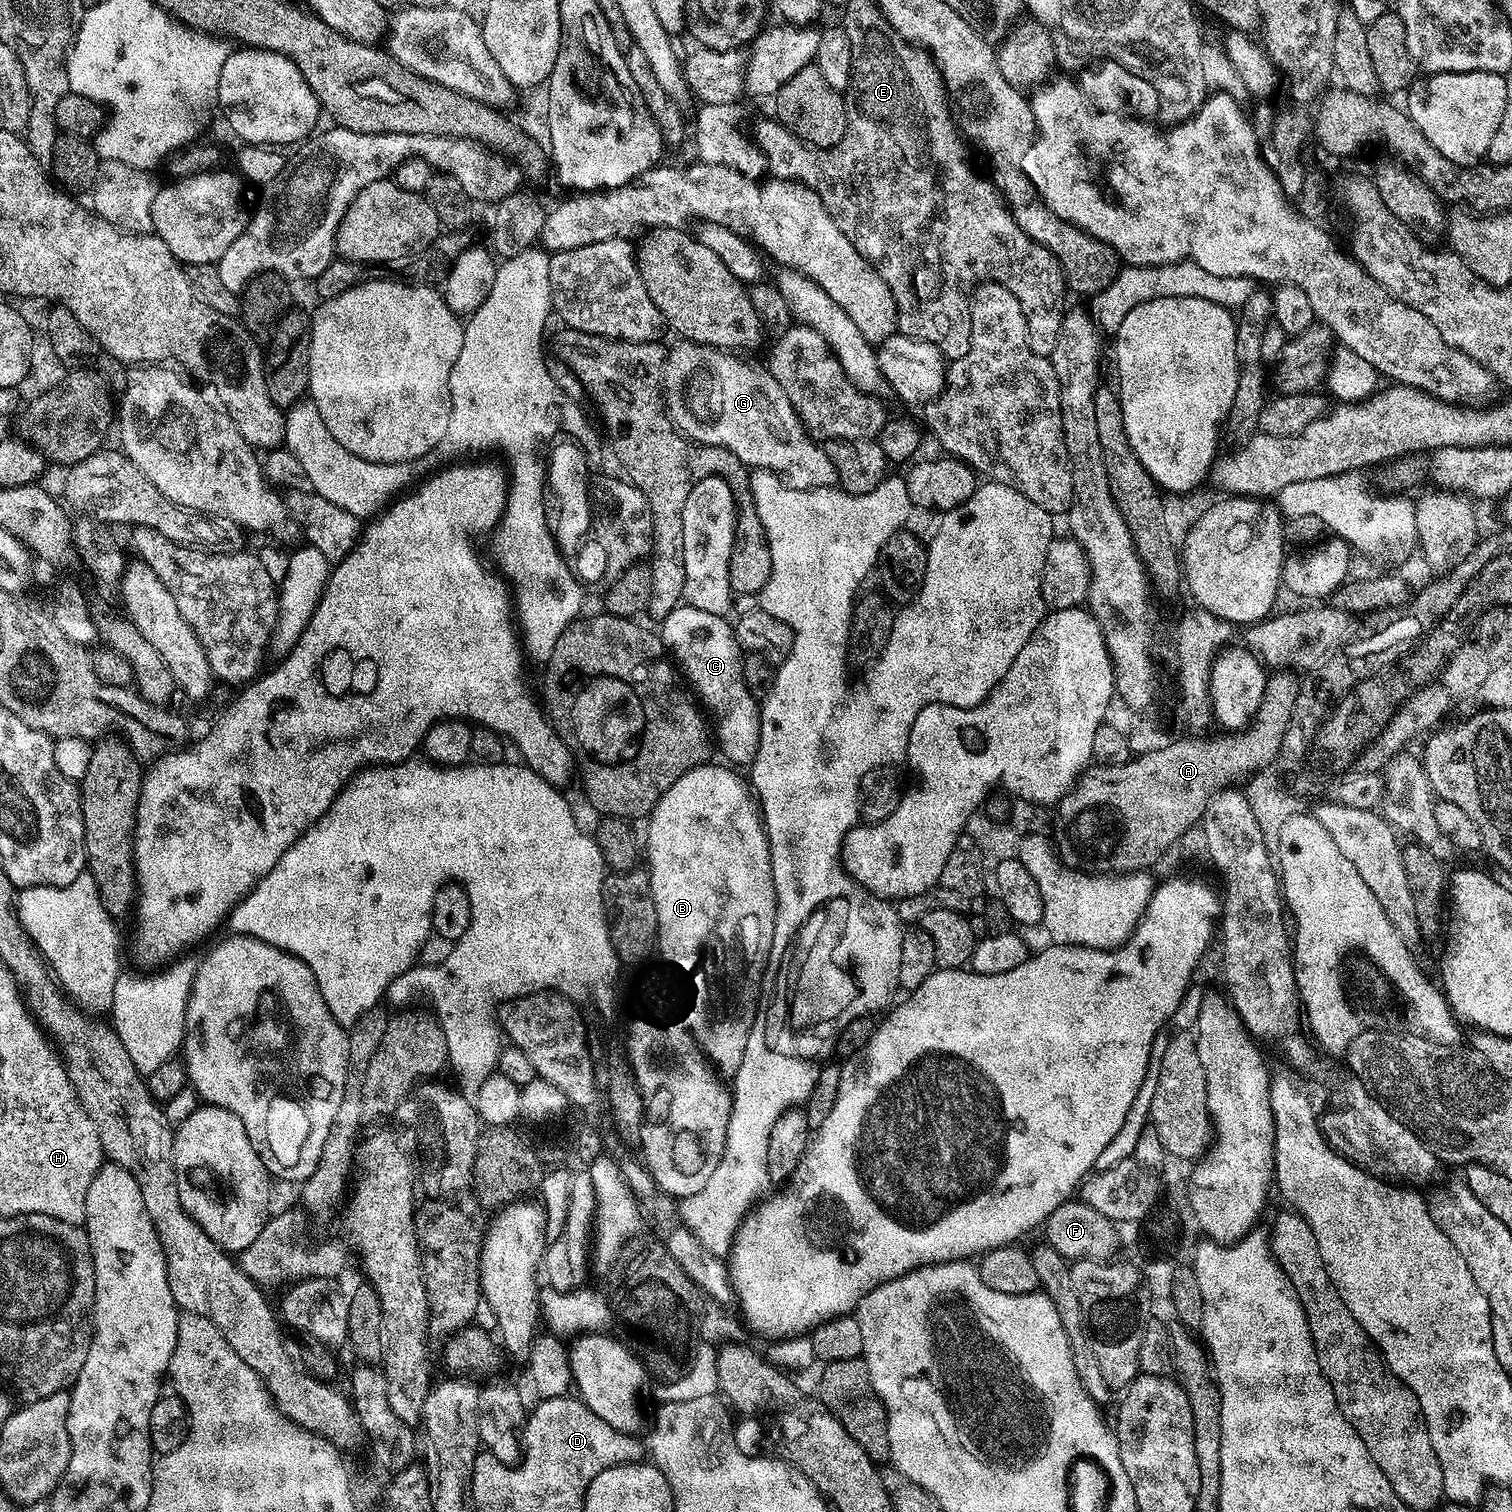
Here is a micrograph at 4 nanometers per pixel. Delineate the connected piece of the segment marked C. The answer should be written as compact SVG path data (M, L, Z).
M684 602L666 614L659 625L658 635L682 672L684 667L689 682L704 699L703 707L716 715L714 736L719 751L720 748L724 751L723 759L732 766L748 766L756 757L760 741L760 704L742 682L742 649L734 635L733 625L726 621L724 616L706 614L706 610L698 610Z

